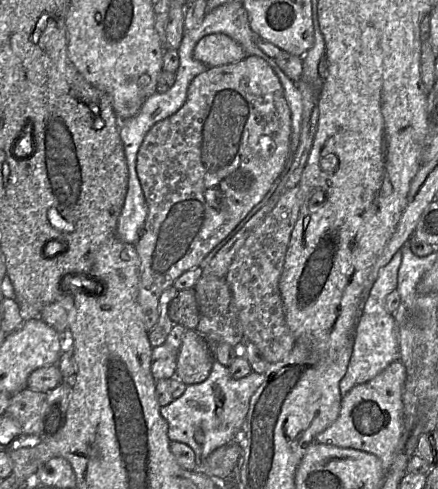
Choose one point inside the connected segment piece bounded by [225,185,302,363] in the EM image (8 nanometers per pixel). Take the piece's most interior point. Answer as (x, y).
(253, 277)

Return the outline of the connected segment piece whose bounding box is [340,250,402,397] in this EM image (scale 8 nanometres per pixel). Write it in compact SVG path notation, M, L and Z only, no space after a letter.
M399 250L391 261L383 267L364 304L362 314L356 326L353 351L345 376L340 381L342 397L353 387L365 384L382 373L391 363L400 359L398 329L395 318L387 311L386 297L397 290L398 271L402 262L402 251Z

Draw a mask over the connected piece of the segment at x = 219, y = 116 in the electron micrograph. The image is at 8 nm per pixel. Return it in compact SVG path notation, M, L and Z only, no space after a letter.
M246 55L238 62L208 67L191 81L183 106L171 116L155 123L147 132L137 154L137 174L148 206L147 218L136 244L140 259L138 304L142 321L149 332L159 319L159 299L164 290L188 270L208 265L216 252L228 242L247 221L248 213L270 190L275 180L286 171L291 139L291 112L282 84L266 60L257 55Z

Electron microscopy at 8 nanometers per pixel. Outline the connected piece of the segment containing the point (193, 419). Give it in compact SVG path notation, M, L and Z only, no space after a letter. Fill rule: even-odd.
M214 360L208 378L198 384L187 385L185 392L166 406L160 407L160 413L168 422L170 441L185 443L195 453L195 462L207 459L217 448L239 440L246 420L251 396L263 382L263 375L254 371L241 379L233 379L229 368ZM202 428L206 439L203 445L196 442L194 433Z

